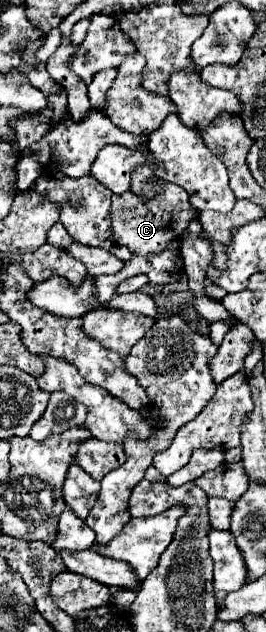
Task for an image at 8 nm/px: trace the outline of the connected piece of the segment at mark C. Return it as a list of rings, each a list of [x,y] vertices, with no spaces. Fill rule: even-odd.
[[[154,181],[164,187],[164,191],[150,203],[140,203],[136,195],[126,191],[124,195],[112,195],[112,207],[110,207],[110,219],[112,219],[112,231],[114,231],[114,241],[118,245],[126,245],[132,253],[136,255],[150,255],[150,253],[160,253],[166,247],[174,243],[176,249],[180,249],[180,241],[190,225],[192,219],[198,219],[198,211],[194,211],[188,203],[188,193],[182,187],[174,187],[164,181]]]

